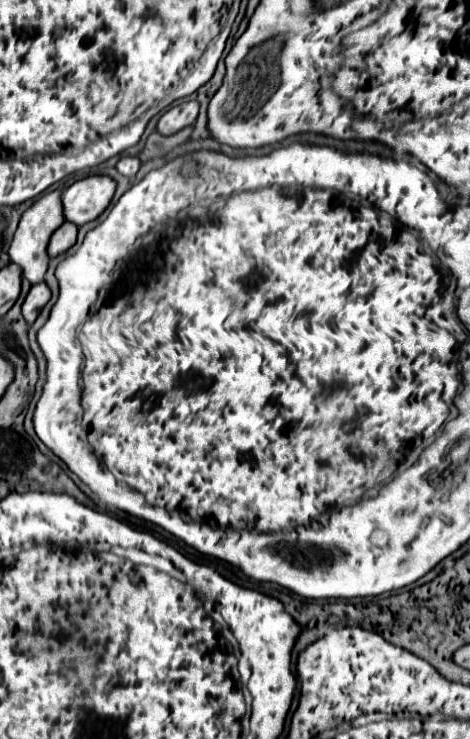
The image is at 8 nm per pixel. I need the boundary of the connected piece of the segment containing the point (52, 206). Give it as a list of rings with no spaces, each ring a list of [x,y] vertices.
[[[53,190],[45,196],[41,196],[23,216],[19,222],[19,228],[13,236],[11,248],[9,248],[9,256],[11,262],[15,262],[21,270],[23,270],[23,278],[27,278],[31,284],[39,284],[43,282],[43,276],[47,272],[49,266],[49,258],[47,258],[47,244],[51,234],[65,222],[63,218],[63,208],[61,208],[61,190]]]

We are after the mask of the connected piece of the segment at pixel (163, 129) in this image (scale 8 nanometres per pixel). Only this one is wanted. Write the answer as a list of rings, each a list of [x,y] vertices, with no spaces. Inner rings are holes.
[[[187,100],[187,102],[181,102],[181,104],[169,108],[169,110],[159,118],[157,132],[169,136],[169,134],[179,132],[179,130],[185,128],[185,126],[191,126],[191,124],[197,120],[199,108],[201,108],[201,106],[199,106],[197,100]]]

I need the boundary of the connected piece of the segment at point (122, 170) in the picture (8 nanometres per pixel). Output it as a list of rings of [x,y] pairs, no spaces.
[[[121,158],[121,160],[117,162],[117,170],[119,170],[119,174],[129,176],[129,178],[133,178],[133,176],[137,174],[139,166],[141,166],[139,158]]]

